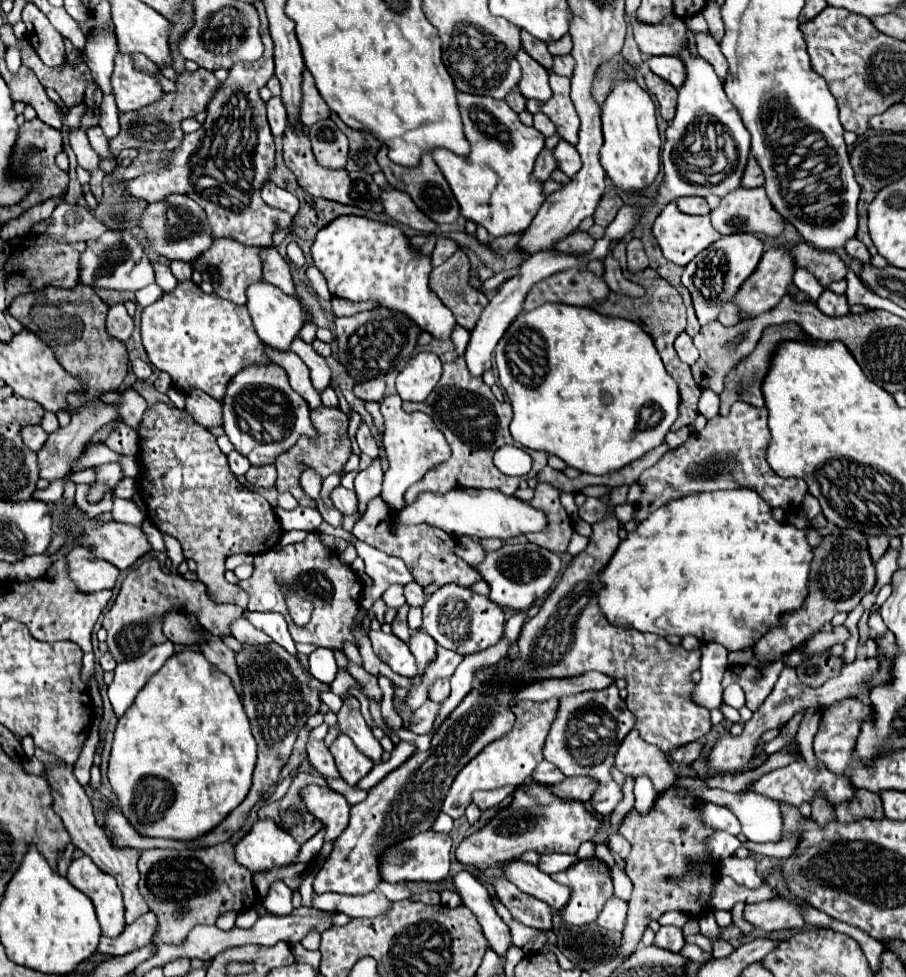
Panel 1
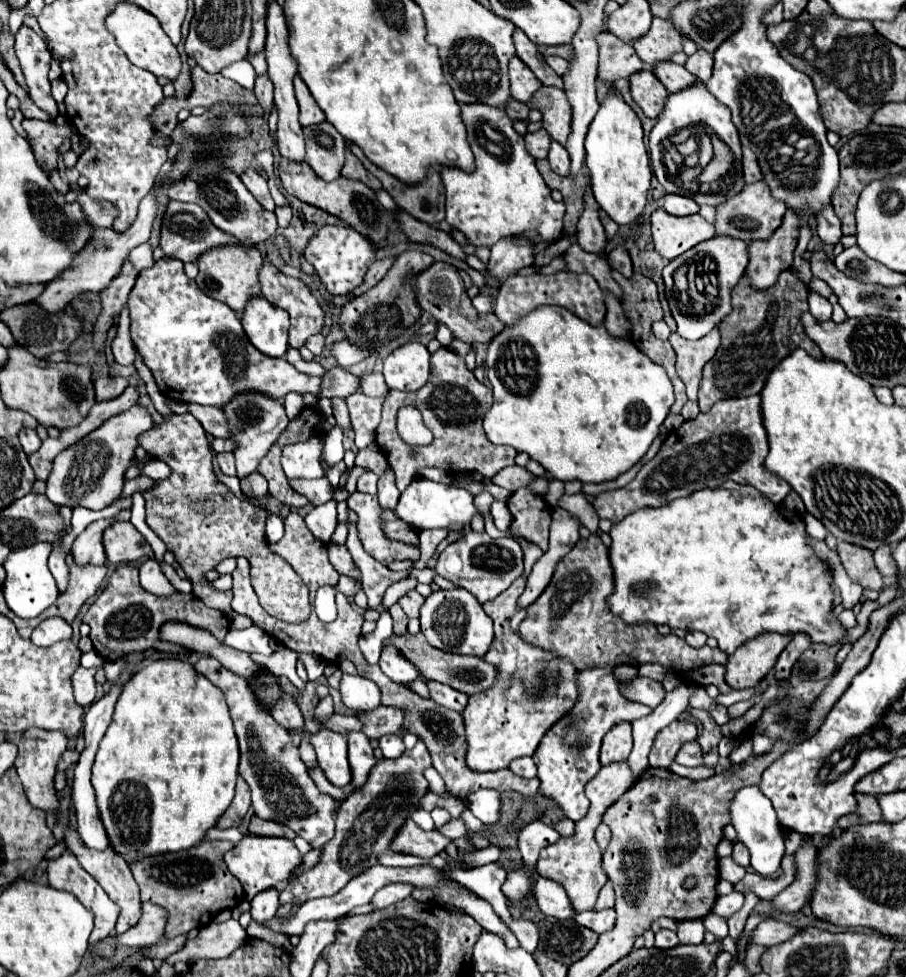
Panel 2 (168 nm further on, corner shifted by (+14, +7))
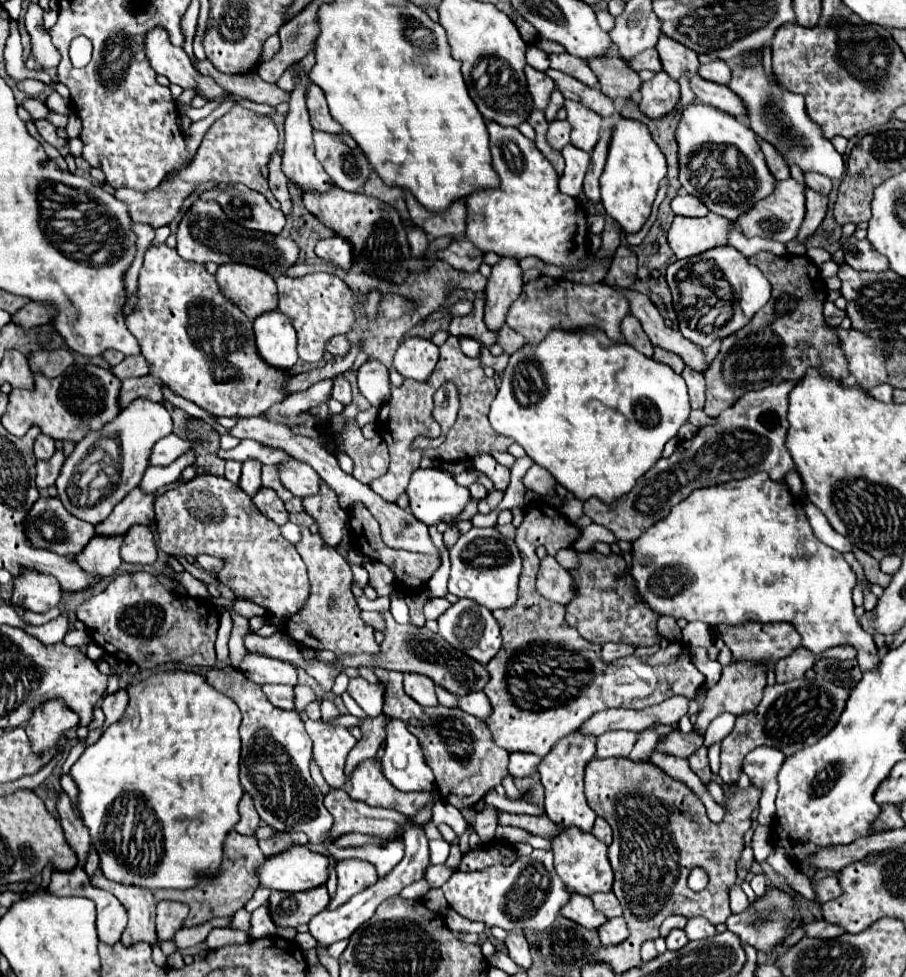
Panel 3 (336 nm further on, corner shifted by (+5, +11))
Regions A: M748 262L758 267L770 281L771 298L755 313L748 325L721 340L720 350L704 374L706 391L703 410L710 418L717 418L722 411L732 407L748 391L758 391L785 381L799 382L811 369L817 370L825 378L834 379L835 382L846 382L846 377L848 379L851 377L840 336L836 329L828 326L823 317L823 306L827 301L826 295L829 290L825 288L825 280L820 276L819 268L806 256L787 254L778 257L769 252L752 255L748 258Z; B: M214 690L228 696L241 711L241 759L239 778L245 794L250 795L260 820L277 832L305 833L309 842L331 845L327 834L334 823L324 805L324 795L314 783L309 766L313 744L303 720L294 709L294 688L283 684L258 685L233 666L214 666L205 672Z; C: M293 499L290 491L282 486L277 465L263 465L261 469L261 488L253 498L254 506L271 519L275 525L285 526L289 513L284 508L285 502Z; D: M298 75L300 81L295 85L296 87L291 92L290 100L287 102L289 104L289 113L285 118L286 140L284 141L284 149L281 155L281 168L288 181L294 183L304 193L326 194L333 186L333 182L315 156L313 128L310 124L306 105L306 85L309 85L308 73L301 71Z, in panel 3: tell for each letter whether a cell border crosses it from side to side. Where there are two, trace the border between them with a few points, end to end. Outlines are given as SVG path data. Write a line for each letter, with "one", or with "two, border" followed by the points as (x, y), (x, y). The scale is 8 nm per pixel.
A: one
B: two, border (261, 685), (262, 693), (273, 704), (280, 708), (293, 710)
C: two, border (261, 487), (265, 486), (272, 490), (284, 502)
D: one

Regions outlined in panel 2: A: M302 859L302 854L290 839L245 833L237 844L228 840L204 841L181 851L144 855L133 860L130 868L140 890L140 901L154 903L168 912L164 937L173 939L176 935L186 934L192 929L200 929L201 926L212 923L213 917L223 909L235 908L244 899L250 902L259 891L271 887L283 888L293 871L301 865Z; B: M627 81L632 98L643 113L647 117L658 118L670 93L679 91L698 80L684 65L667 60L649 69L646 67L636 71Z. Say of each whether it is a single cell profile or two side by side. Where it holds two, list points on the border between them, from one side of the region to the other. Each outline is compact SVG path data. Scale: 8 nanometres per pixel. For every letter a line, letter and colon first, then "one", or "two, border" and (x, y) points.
A: two, border (234, 844), (221, 858), (228, 870), (240, 883), (246, 898)
B: two, border (649, 69), (659, 81), (669, 93)

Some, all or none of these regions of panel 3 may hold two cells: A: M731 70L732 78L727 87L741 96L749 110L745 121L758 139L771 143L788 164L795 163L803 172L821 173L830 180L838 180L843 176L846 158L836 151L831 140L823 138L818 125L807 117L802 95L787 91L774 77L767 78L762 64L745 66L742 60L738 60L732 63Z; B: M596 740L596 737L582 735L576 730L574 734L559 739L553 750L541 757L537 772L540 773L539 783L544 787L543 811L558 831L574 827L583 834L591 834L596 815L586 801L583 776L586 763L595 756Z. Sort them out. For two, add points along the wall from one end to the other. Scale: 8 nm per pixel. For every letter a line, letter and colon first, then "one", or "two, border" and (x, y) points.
A: one
B: one

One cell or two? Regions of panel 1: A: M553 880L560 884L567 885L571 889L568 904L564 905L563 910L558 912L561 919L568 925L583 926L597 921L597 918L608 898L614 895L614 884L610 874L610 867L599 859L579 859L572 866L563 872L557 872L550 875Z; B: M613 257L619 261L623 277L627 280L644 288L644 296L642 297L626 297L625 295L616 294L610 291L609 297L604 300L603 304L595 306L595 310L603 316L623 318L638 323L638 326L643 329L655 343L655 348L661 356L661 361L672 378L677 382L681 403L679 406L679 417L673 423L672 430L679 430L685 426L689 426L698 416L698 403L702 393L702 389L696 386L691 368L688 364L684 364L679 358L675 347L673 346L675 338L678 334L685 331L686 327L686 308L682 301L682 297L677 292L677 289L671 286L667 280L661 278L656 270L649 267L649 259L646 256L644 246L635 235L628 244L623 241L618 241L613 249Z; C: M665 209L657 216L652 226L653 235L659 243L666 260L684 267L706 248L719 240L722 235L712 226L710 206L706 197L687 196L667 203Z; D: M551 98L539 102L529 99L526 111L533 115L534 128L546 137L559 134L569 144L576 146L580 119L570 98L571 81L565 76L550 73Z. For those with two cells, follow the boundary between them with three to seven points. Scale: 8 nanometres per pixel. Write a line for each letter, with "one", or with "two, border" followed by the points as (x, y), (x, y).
A: one
B: two, border (626, 244), (625, 260), (627, 268), (632, 272), (647, 268)
C: two, border (676, 201), (676, 206), (684, 213), (709, 215)
D: two, border (533, 115), (537, 112), (544, 113), (555, 126), (556, 132)

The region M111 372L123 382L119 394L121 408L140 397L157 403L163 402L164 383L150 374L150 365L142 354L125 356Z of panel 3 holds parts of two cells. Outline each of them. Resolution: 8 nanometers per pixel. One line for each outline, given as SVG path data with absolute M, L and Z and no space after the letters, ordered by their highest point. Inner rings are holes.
M142 354L125 356L118 365L111 369L120 381L125 381L129 378L144 377L150 374L150 365Z
M152 374L126 379L122 383L119 394L121 408L125 408L134 399L140 397L162 403L164 400L162 387L164 387L164 383L159 378L153 377Z

